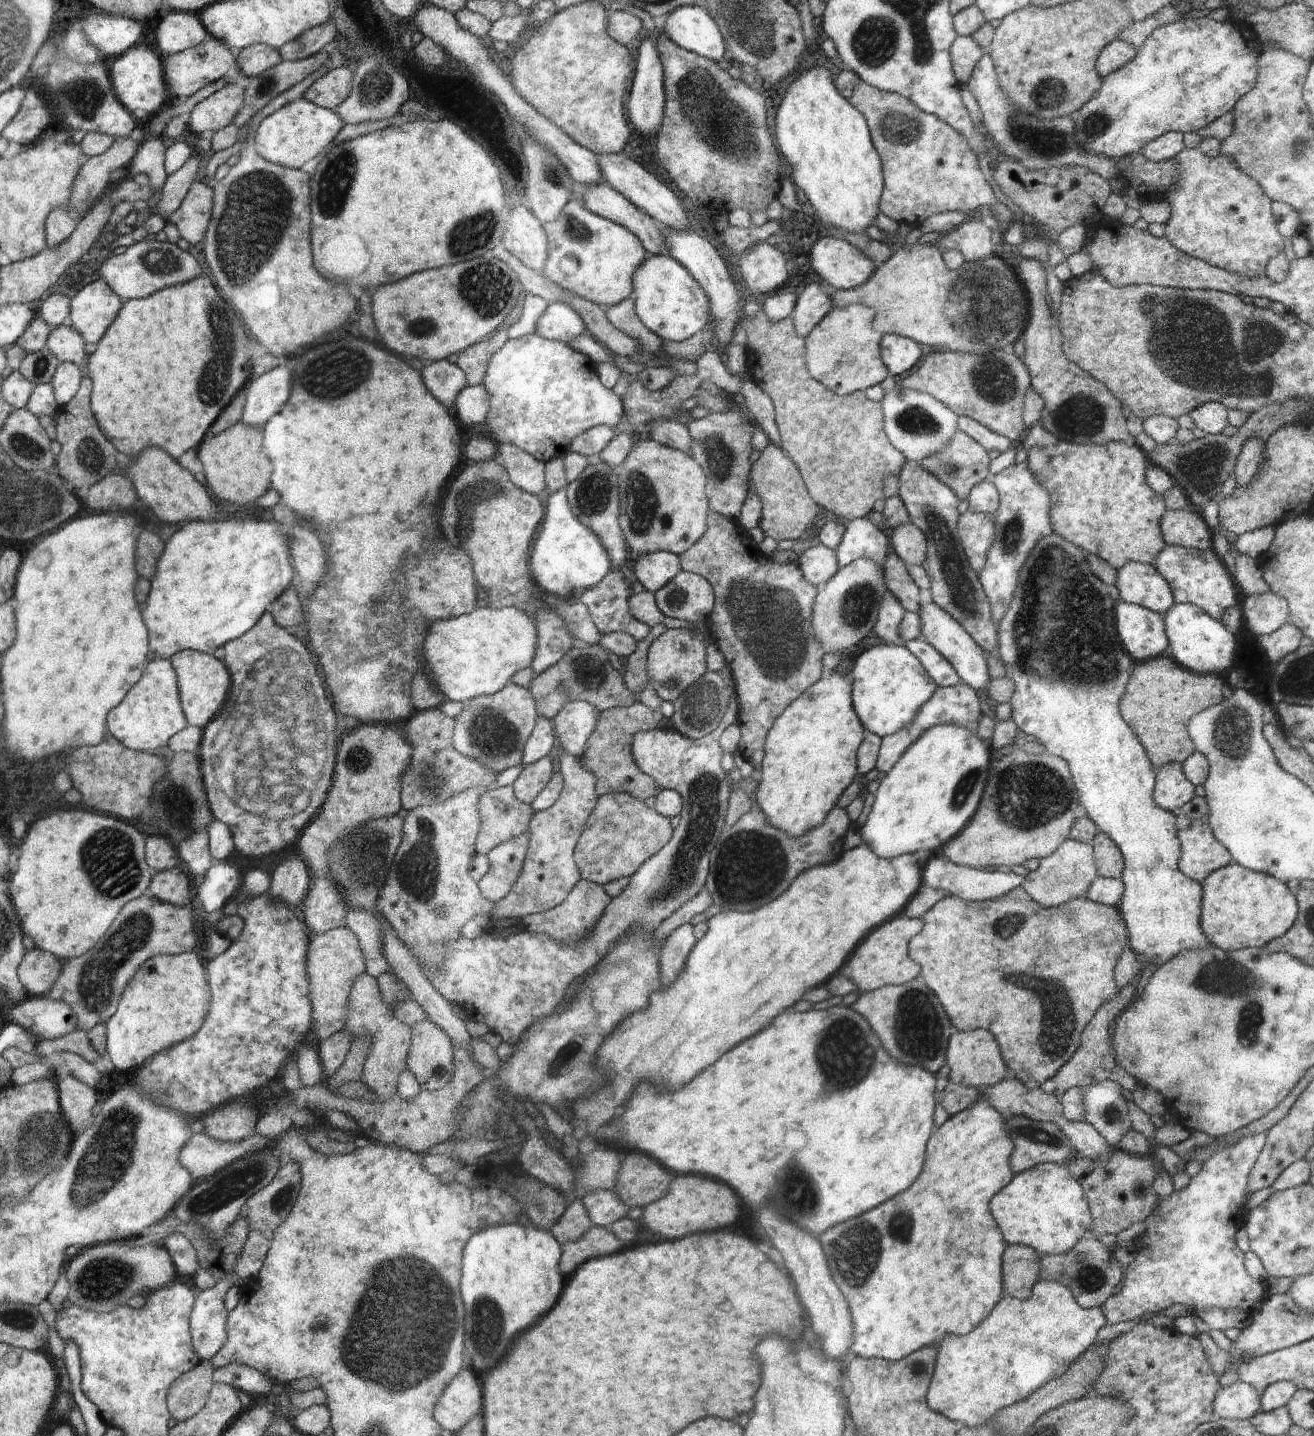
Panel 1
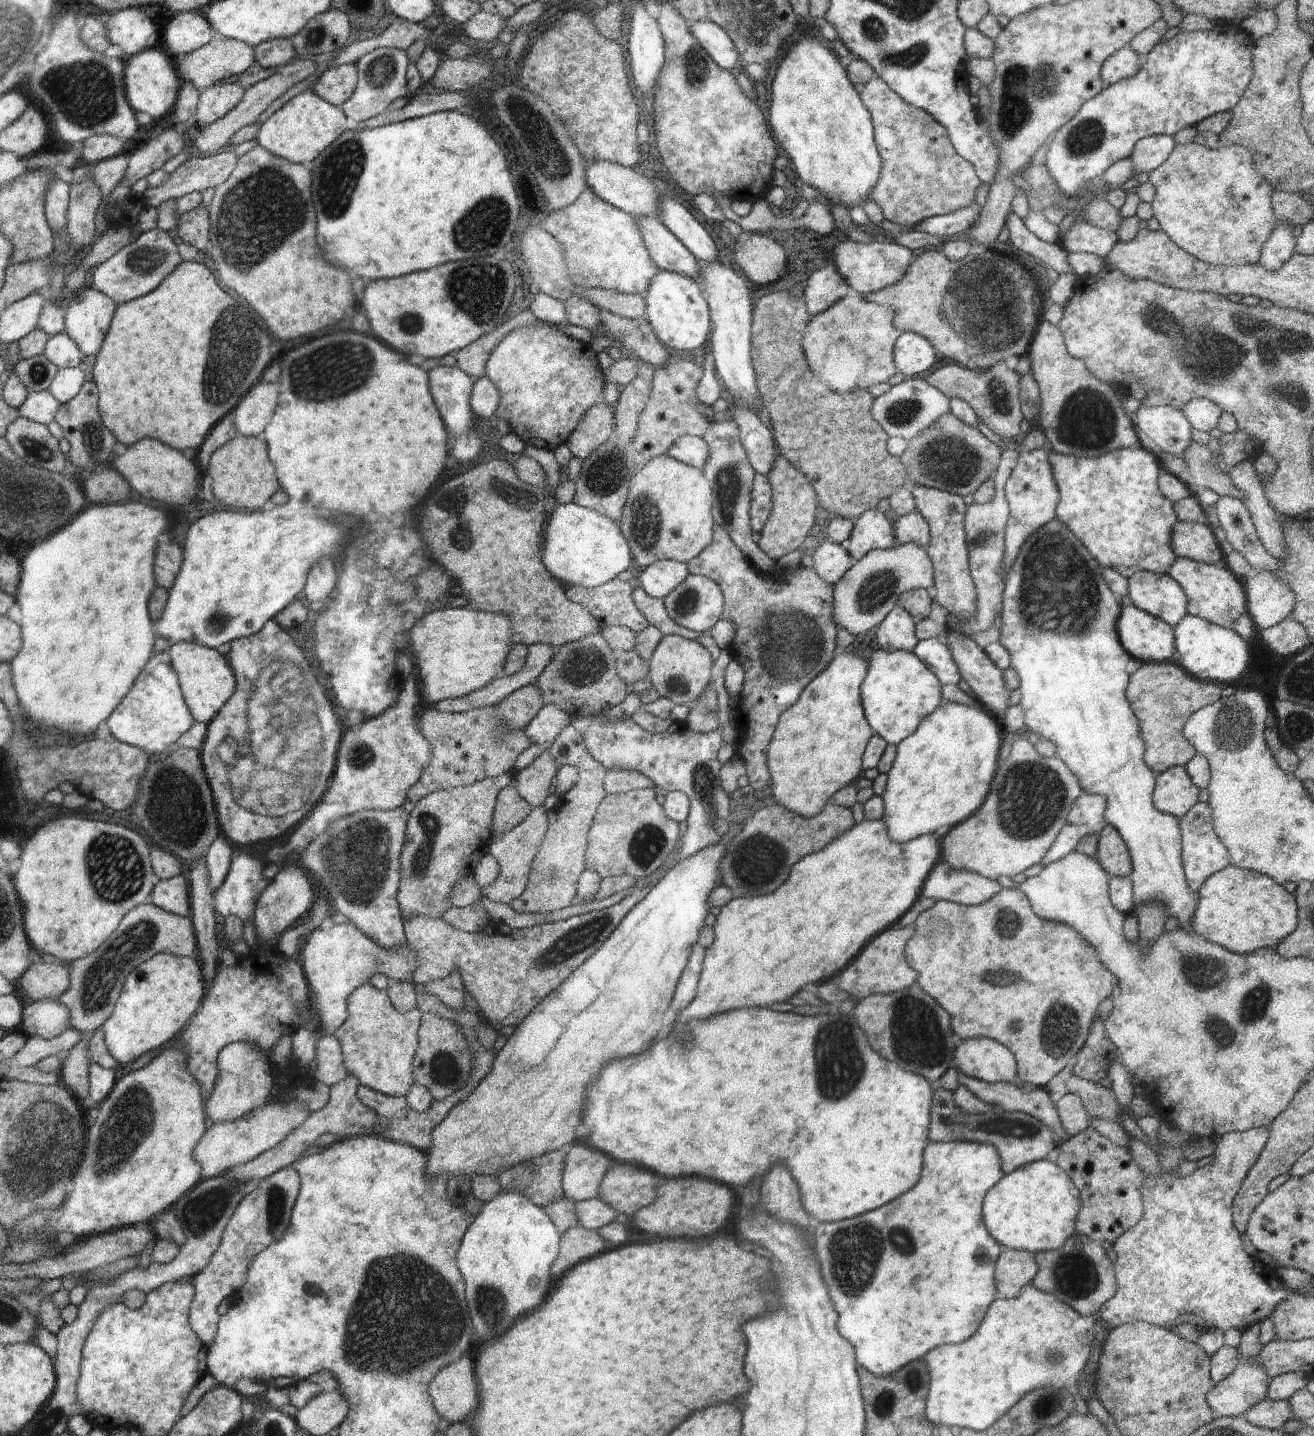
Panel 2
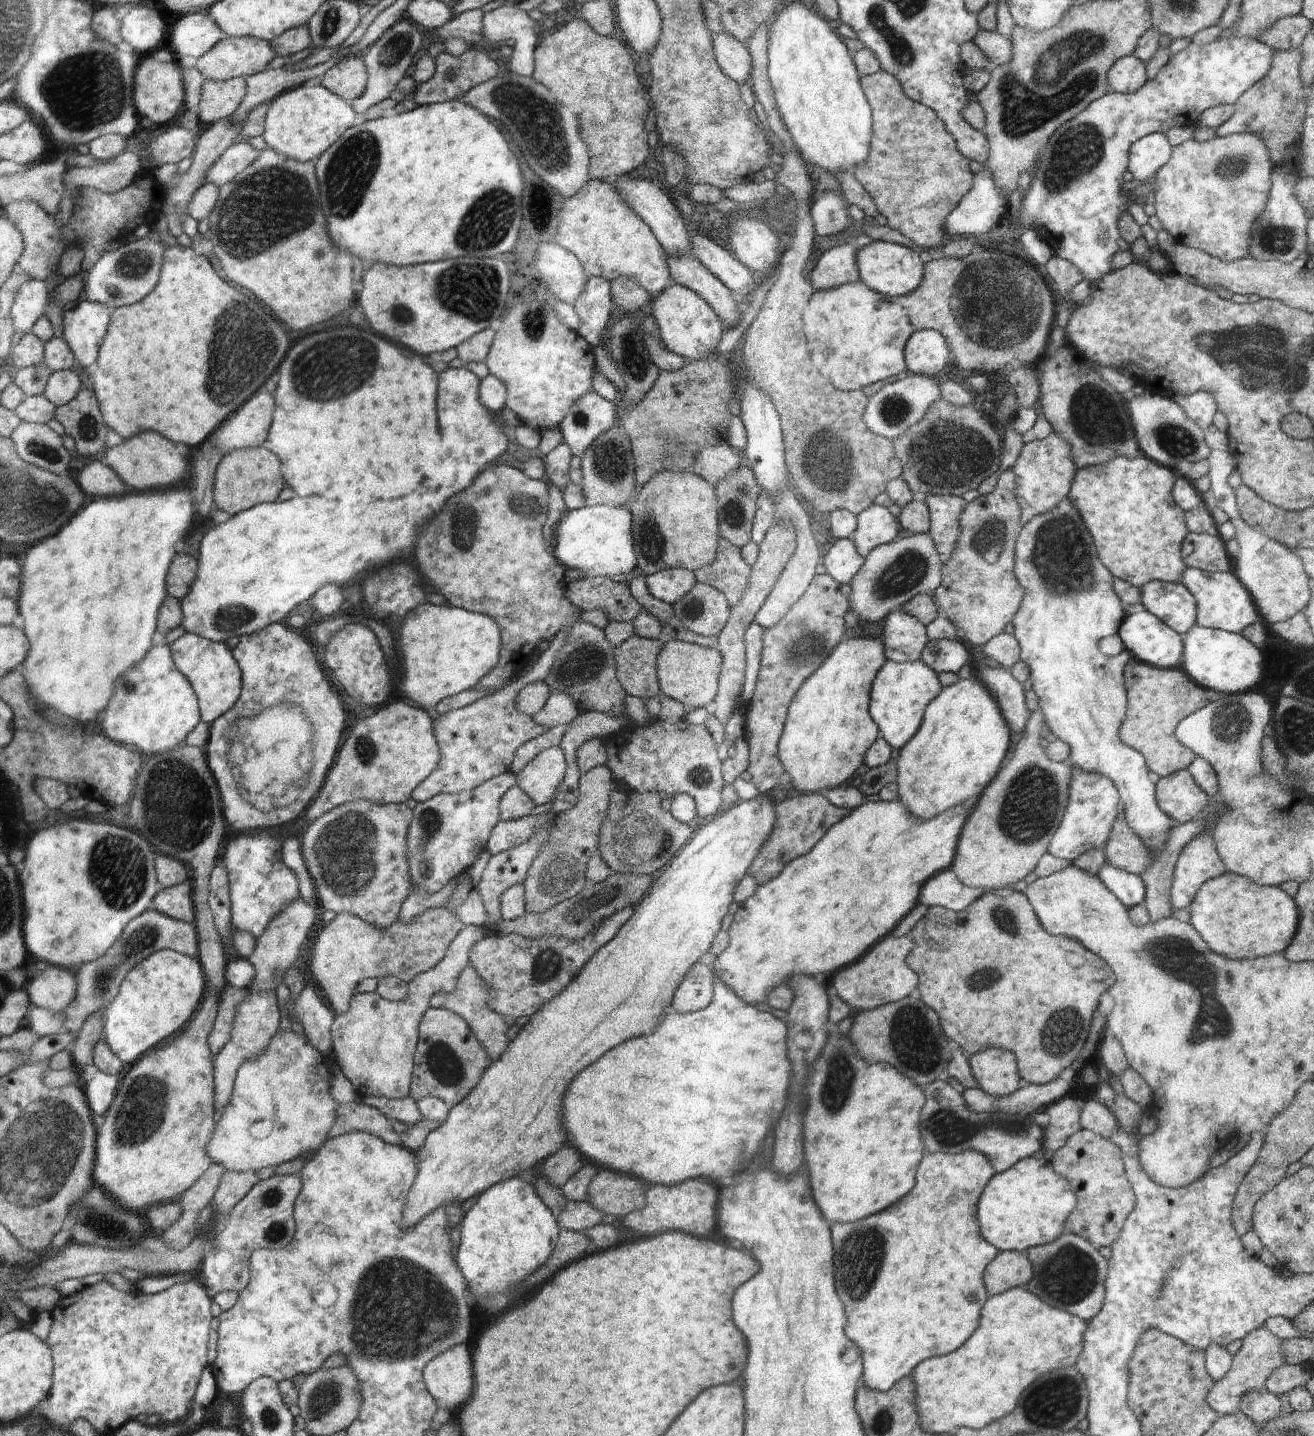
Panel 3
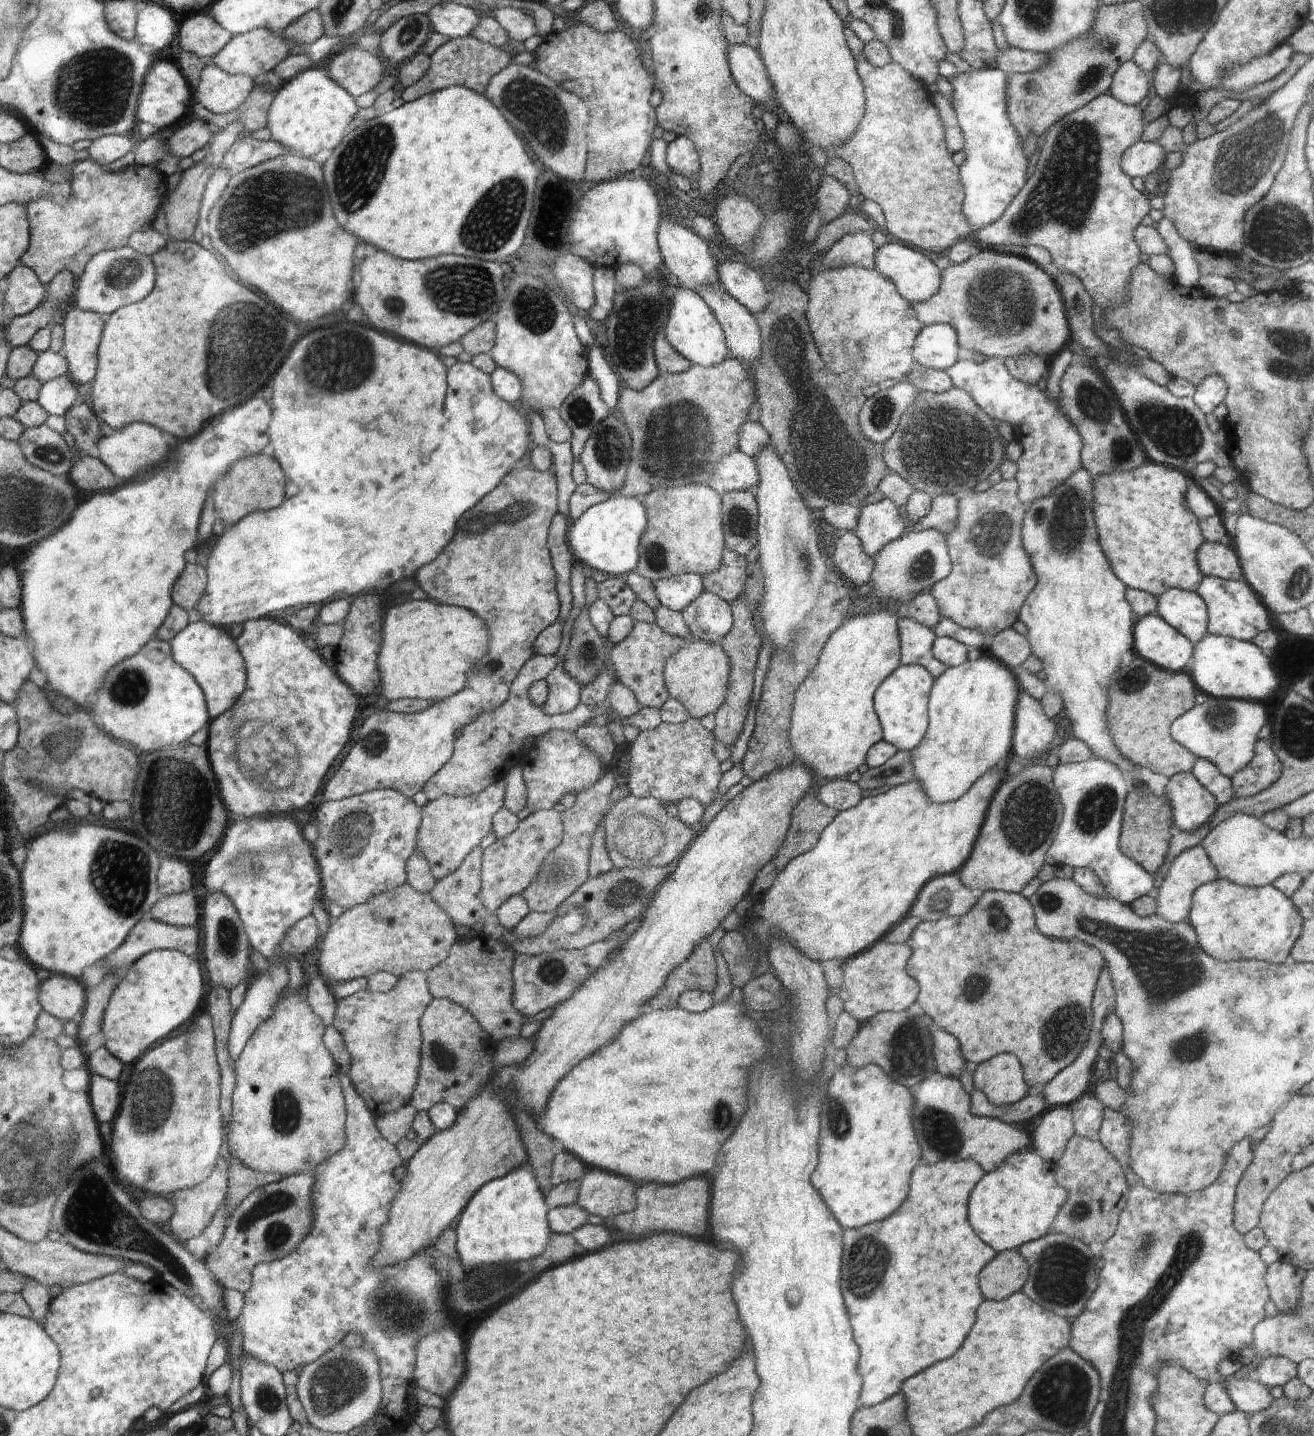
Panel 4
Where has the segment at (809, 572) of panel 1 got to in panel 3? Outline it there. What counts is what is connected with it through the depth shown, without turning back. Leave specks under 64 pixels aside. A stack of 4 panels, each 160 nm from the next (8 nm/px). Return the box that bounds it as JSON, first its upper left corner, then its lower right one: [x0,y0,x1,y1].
[820,539,865,585]

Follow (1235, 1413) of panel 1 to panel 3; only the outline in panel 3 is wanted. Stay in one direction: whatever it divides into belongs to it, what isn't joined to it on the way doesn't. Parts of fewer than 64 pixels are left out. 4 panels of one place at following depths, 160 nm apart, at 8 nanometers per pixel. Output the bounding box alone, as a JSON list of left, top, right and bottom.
[1206,1325,1285,1416]

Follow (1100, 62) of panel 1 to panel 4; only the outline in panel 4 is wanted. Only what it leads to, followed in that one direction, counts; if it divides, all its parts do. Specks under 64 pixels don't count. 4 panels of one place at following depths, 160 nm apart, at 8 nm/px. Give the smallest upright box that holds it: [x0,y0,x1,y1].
[1109,61,1152,105]

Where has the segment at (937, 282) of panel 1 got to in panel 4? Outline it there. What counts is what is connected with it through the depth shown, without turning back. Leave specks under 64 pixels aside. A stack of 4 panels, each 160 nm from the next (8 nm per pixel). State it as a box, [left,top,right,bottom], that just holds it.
[911,248,1071,362]

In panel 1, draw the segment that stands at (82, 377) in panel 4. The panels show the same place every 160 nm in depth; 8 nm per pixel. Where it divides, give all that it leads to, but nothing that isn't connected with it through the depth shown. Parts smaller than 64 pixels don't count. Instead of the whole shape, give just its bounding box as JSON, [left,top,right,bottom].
[70,278,122,343]

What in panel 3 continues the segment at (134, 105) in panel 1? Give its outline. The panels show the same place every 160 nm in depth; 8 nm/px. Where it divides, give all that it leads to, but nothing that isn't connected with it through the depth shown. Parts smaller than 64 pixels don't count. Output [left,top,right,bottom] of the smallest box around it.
[136,54,186,124]

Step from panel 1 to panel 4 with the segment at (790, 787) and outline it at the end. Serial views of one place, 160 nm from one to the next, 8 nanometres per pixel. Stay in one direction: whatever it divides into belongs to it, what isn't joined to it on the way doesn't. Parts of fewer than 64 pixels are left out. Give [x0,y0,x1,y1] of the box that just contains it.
[789,606,902,780]

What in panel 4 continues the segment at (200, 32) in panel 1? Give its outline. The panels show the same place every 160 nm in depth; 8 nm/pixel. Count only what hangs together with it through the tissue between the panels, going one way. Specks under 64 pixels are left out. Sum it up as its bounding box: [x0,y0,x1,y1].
[178,13,230,61]

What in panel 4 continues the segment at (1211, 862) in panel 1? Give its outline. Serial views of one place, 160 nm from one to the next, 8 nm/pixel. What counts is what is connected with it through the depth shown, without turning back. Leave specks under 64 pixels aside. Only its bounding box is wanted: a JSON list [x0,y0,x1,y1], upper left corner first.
[1155,845,1220,923]

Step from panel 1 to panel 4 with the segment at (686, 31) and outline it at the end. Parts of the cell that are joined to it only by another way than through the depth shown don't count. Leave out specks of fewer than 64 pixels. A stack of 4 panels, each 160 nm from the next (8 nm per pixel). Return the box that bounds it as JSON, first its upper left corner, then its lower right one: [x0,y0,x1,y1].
[730,45,773,103]

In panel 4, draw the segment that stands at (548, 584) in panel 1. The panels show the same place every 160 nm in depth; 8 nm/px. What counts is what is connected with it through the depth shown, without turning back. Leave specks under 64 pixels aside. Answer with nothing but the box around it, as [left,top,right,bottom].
[567,495,647,576]

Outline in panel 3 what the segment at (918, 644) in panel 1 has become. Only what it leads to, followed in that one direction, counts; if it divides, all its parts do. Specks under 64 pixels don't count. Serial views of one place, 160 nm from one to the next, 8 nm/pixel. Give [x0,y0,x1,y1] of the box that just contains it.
[920,639,972,674]

